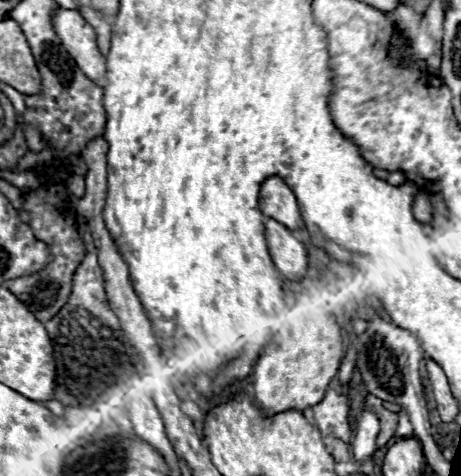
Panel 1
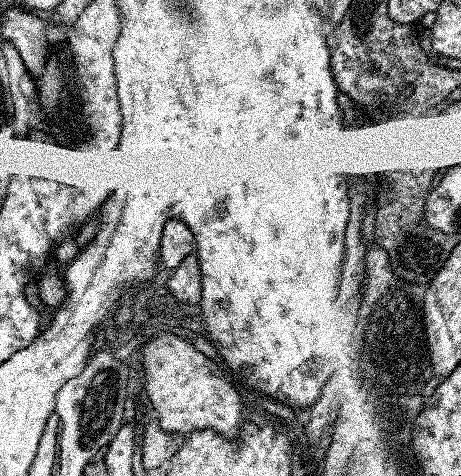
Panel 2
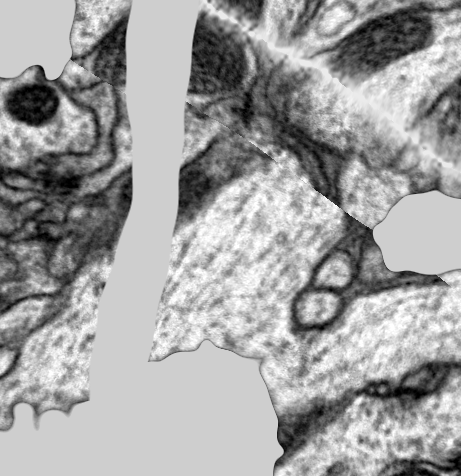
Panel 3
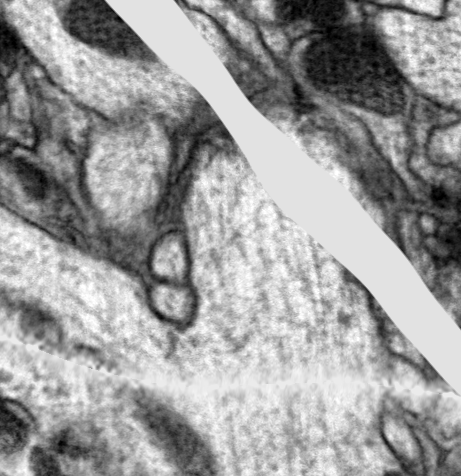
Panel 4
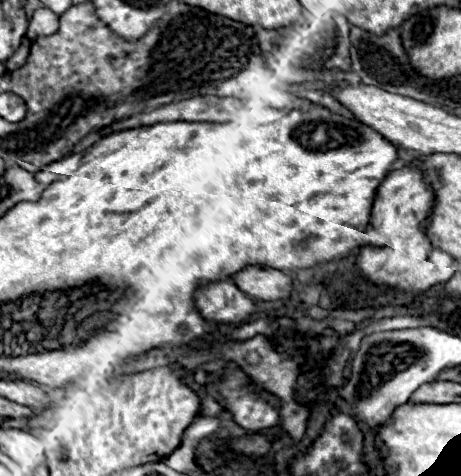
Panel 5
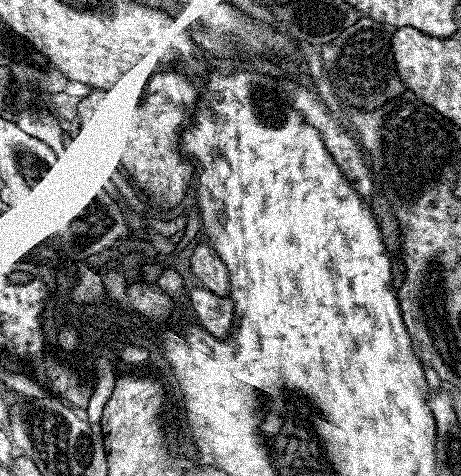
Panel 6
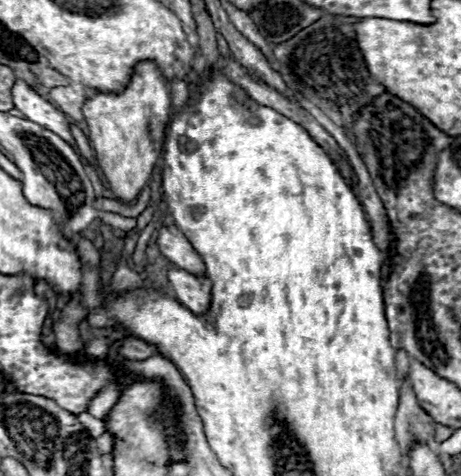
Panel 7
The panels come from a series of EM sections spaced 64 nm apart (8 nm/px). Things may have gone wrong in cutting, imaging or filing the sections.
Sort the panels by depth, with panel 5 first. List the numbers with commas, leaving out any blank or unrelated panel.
5, 6, 7, 2, 1, 4, 3

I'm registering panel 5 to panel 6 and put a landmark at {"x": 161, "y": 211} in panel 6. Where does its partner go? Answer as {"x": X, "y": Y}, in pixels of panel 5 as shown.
{"x": 354, "y": 298}

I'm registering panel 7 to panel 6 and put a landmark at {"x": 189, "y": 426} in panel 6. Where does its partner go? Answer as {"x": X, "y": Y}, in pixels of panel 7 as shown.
{"x": 204, "y": 424}

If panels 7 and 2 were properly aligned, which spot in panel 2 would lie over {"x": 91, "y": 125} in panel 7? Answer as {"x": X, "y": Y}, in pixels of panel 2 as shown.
{"x": 160, "y": 416}

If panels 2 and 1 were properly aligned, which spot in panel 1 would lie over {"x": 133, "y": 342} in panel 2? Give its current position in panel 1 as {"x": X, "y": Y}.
{"x": 340, "y": 310}

